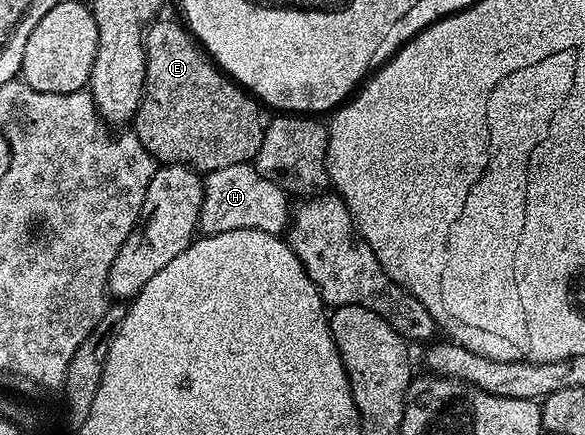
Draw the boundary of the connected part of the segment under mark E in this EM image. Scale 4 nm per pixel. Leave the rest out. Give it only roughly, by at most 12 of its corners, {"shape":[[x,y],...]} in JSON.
{"shape":[[188,26],[146,30],[132,130],[161,165],[256,160],[258,100]]}

